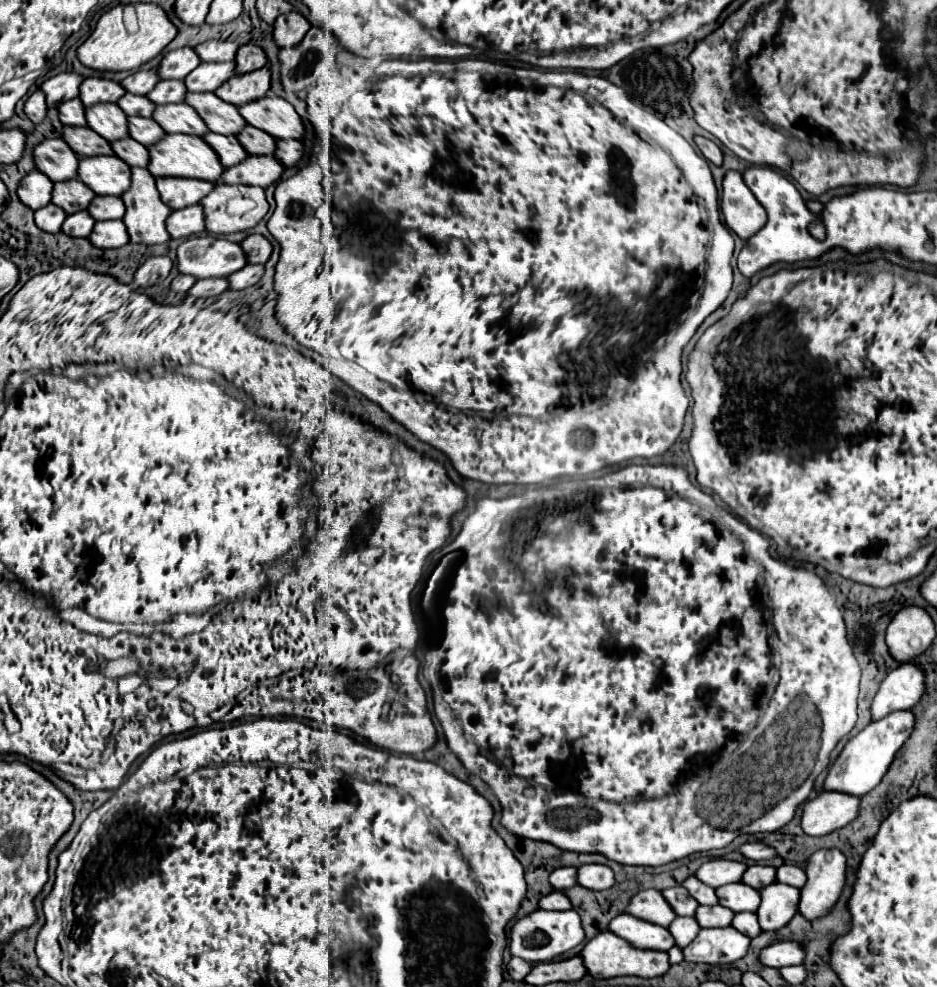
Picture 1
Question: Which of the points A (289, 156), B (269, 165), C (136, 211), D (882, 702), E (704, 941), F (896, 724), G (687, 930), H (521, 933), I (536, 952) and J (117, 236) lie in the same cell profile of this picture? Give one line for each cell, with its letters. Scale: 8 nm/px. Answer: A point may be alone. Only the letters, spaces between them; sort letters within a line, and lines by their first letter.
A
B
C
D
E
F
G
H I
J

